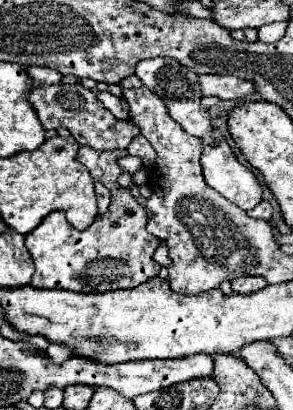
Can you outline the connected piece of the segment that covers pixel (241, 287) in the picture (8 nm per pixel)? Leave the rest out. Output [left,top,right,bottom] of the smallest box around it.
[231,277,267,293]

